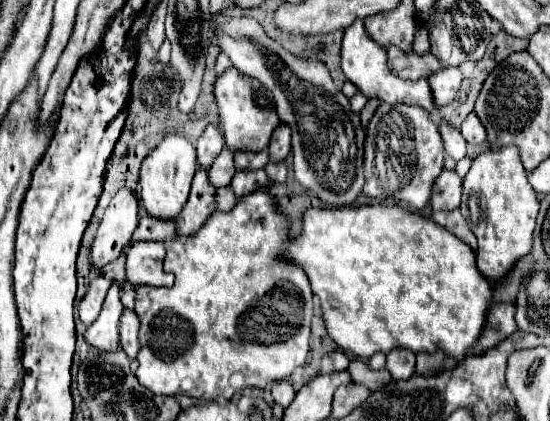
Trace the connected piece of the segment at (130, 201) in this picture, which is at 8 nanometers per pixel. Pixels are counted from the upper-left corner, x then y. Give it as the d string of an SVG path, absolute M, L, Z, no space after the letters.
M122 188L100 220L94 242L90 246L90 266L102 270L108 262L116 260L126 246L130 246L130 238L138 226L138 198Z

